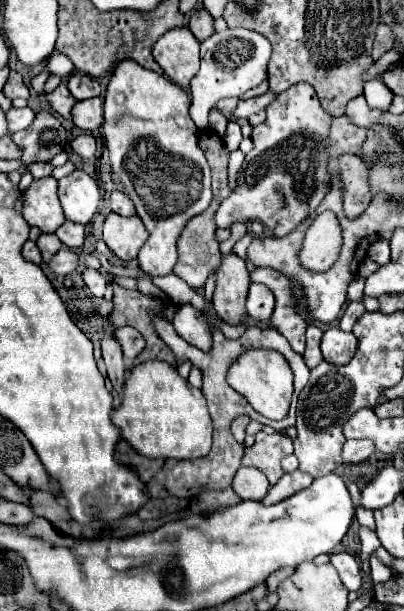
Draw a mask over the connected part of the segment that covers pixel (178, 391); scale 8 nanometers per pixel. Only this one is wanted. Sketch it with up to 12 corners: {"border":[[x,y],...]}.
{"border":[[159,360],[127,376],[111,422],[145,458],[209,454],[201,390]]}

